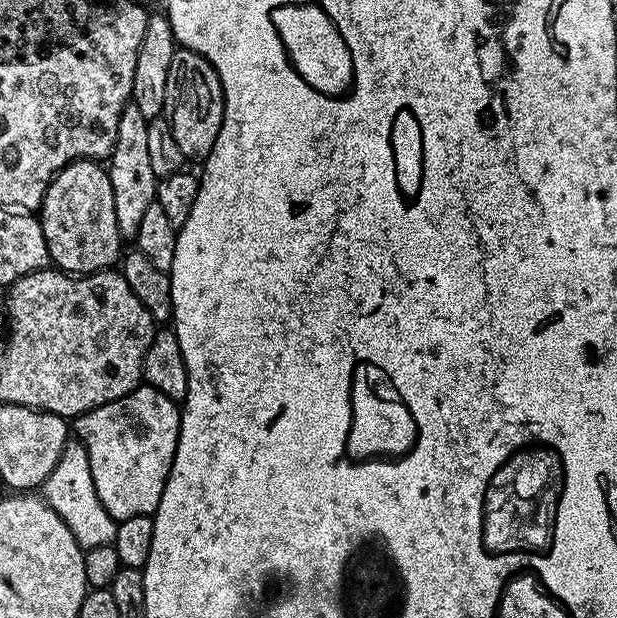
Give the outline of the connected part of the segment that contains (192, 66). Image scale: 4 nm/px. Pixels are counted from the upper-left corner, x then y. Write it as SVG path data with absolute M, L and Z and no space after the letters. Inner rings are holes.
M180 48L174 58L170 58L170 74L166 78L166 109L170 110L174 142L178 142L184 157L189 161L203 162L210 150L214 150L214 142L222 126L224 91L214 66L197 52Z

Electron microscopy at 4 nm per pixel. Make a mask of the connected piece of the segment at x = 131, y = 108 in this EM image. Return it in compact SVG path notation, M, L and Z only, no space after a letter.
M129 102L122 110L122 118L118 118L118 136L106 164L110 186L114 186L114 215L118 217L118 230L124 238L136 237L146 210L156 203L158 177L150 166L150 141L146 138L148 122L142 118L138 106Z

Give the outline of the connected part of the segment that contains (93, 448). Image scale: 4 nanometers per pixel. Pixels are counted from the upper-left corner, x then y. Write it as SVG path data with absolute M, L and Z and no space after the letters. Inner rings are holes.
M141 386L114 402L106 402L106 406L90 410L75 421L75 431L77 428L81 432L79 435L90 458L90 474L94 474L94 490L98 490L98 502L106 506L106 514L110 514L117 522L126 518L152 516L158 510L158 502L162 502L162 490L166 490L178 446L180 413L177 401L166 398L166 394L158 390Z

